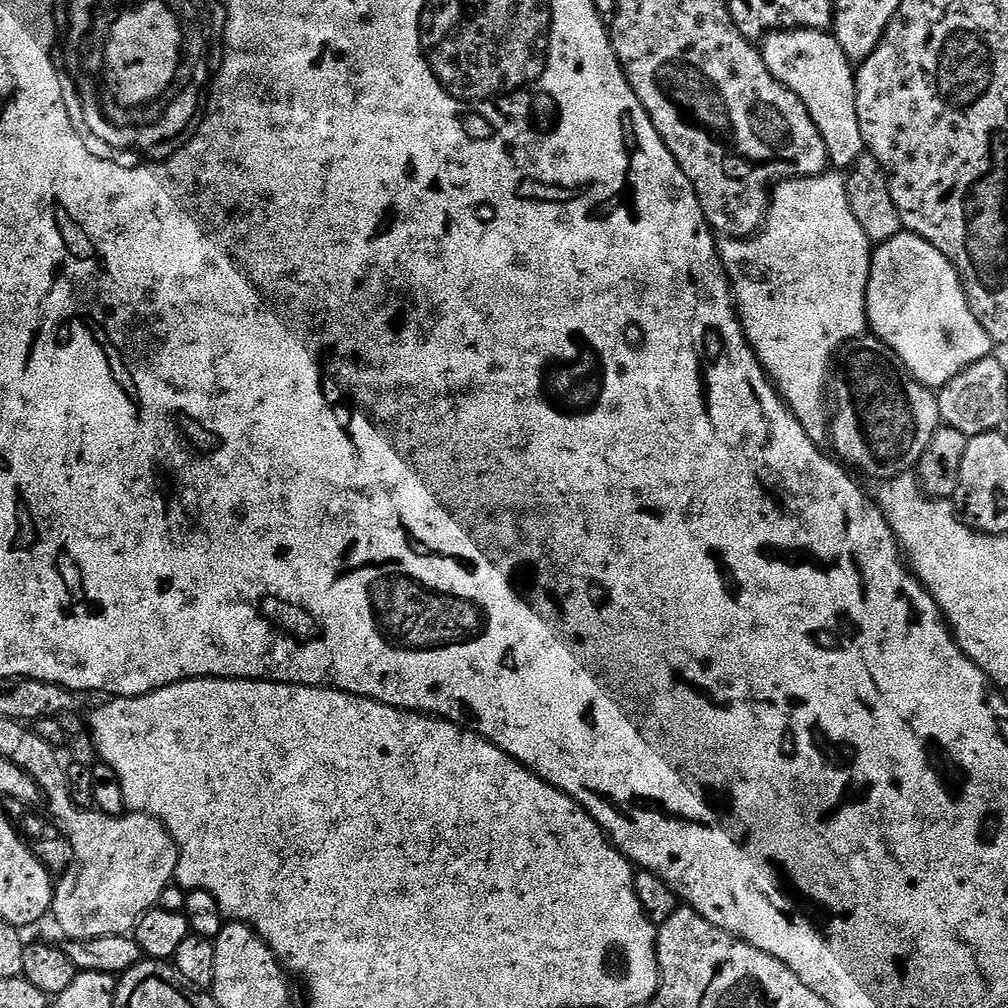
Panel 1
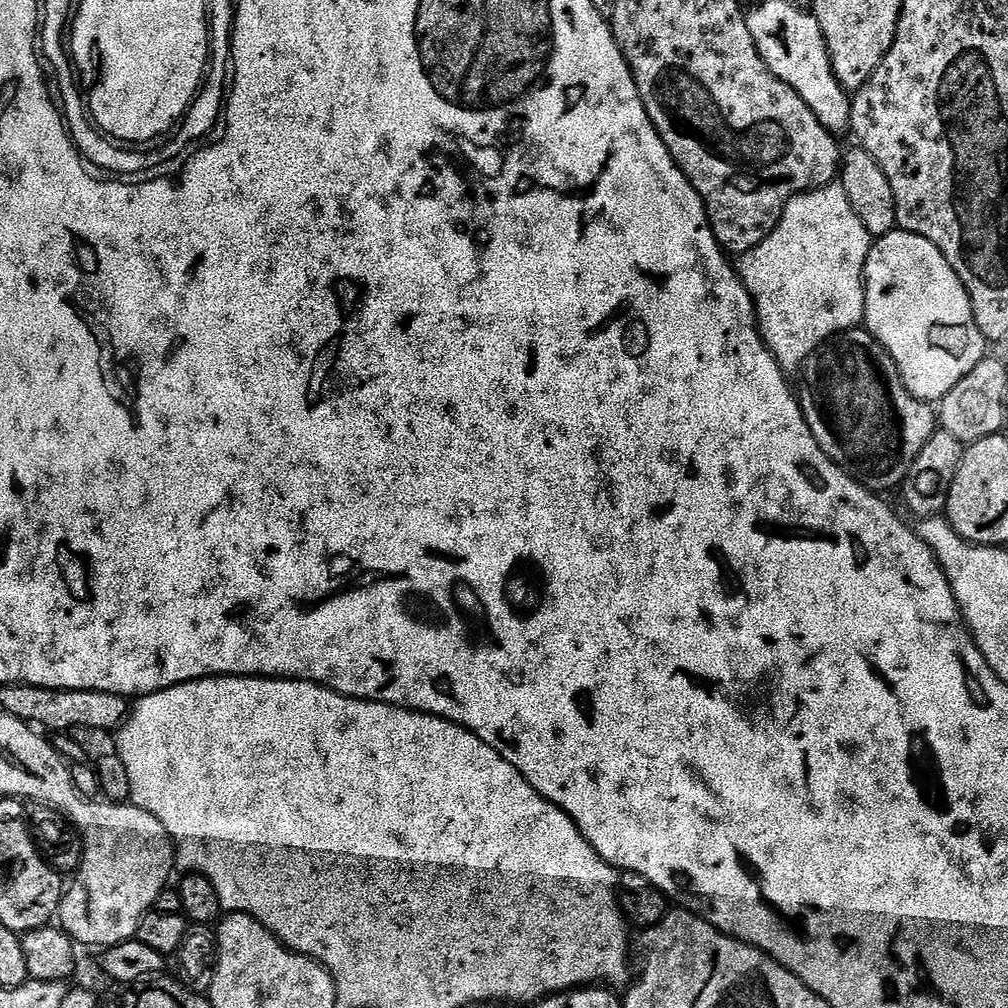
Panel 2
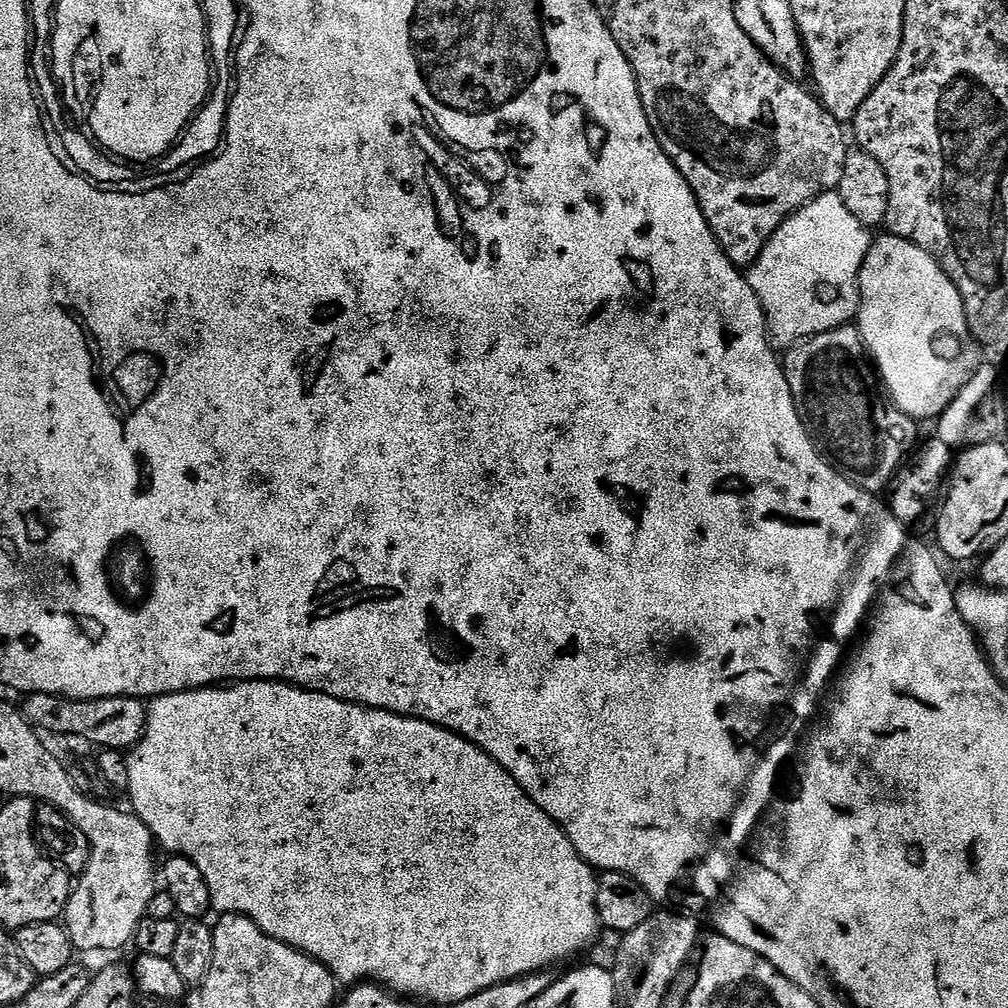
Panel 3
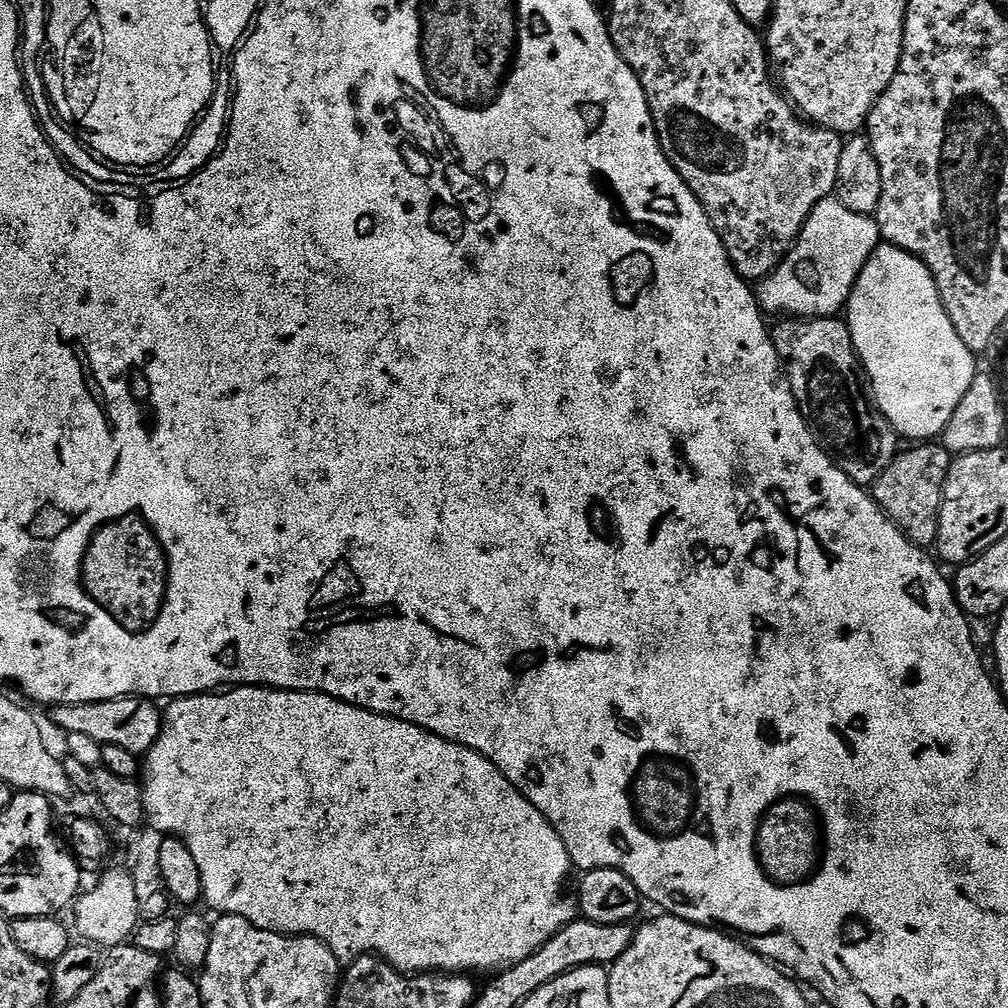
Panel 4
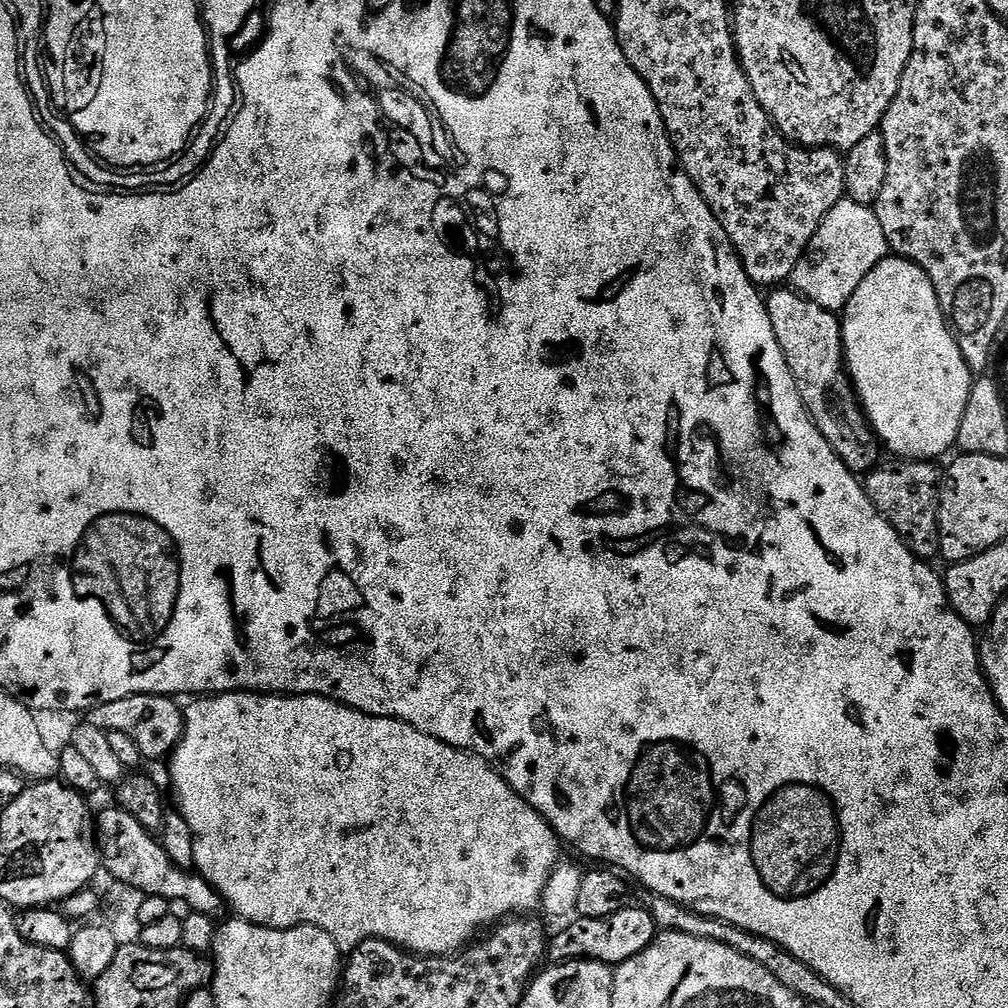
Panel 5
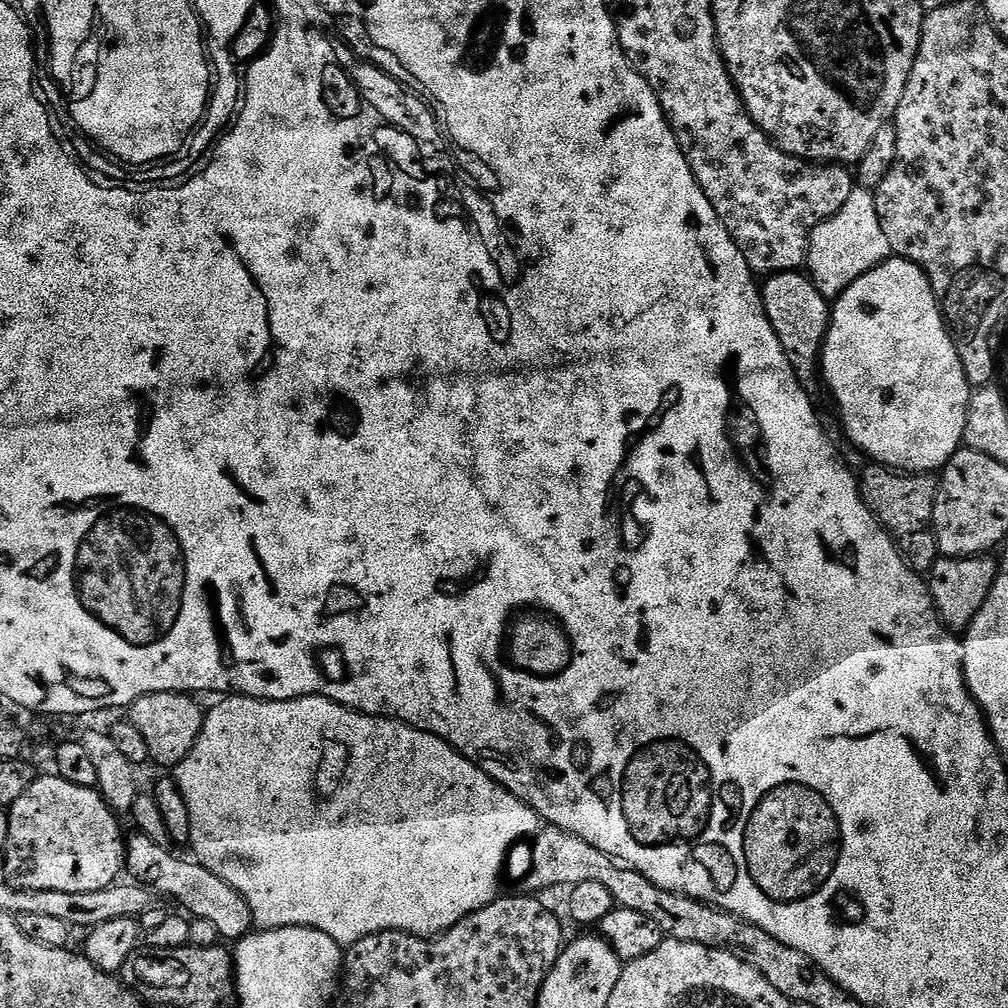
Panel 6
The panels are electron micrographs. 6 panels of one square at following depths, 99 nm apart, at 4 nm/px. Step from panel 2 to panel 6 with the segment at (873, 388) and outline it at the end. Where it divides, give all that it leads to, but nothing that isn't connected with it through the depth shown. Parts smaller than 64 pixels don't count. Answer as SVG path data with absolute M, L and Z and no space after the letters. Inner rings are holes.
M803 271L778 272L763 281L762 295L764 309L770 318L770 326L774 326L774 334L778 334L778 342L782 342L782 350L790 362L796 377L805 388L815 389L818 384L818 365L820 349L824 335L828 332L830 319L829 297L821 294L816 284Z

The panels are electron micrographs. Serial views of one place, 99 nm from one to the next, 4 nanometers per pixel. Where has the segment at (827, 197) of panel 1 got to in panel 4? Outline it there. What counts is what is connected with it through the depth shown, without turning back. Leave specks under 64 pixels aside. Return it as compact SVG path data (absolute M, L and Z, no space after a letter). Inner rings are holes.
M829 198L822 202L818 202L818 206L814 206L814 210L810 214L810 218L802 226L800 237L796 239L795 244L789 250L787 256L780 261L775 272L772 272L768 276L765 276L763 280L759 281L758 299L761 309L768 314L771 314L771 312L784 312L780 314L787 314L792 318L815 318L817 316L835 317L837 313L839 313L836 311L838 311L839 308L841 311L841 309L847 305L850 294L852 293L852 288L856 284L857 278L860 277L860 271L866 266L866 262L872 257L872 252L879 243L881 243L880 227L876 225L876 221L872 216L859 216L858 214L854 214L854 210L846 210L846 206L842 206L842 202L835 198Z

